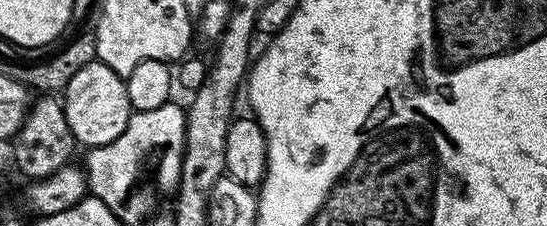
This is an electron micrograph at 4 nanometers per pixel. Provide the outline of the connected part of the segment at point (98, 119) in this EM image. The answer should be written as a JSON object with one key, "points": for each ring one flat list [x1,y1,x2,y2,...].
{"points":[[97,60,84,64,84,68,80,68,72,80,68,80,61,103,75,143,82,145,83,142,86,148,112,144,112,140,124,132,132,113,124,79]]}

